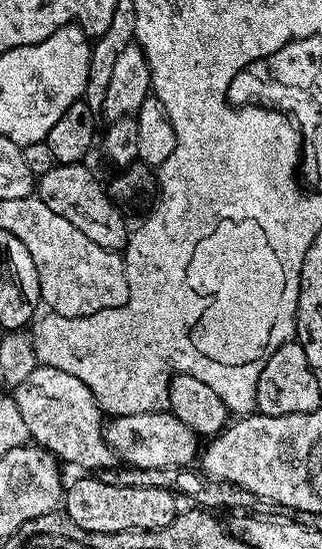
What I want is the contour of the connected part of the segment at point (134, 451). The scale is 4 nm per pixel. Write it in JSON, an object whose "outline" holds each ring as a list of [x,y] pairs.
{"outline":[[[170,411],[112,417],[104,426],[104,442],[125,466],[134,468],[183,469],[197,460],[202,449],[197,433],[190,431],[190,427]]]}

